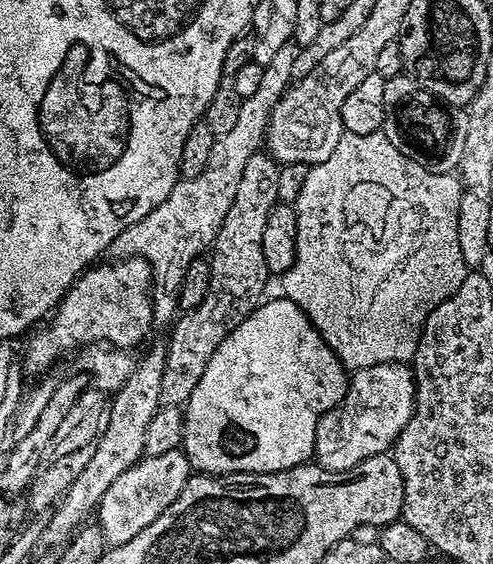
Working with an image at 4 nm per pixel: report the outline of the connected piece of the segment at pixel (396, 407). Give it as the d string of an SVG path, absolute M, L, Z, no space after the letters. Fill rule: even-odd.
M404 362L354 370L341 404L329 409L317 425L314 460L325 470L350 470L371 455L388 452L413 414L416 381Z

